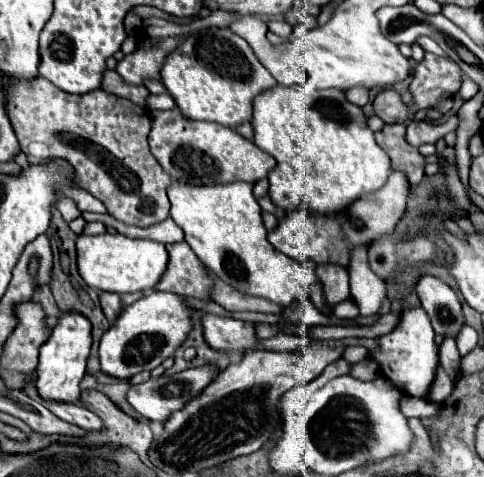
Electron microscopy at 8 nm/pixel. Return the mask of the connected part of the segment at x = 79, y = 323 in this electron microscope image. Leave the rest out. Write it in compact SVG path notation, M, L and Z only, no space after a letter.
M65 310L59 316L55 328L51 328L47 342L39 352L39 368L37 368L37 390L47 400L59 402L77 402L79 400L79 382L85 376L87 358L91 354L91 322L83 318L77 310Z

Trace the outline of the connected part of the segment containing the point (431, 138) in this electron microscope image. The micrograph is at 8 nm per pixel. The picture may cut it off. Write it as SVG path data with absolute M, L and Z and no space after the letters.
M449 116L449 120L443 122L443 124L435 124L435 122L427 122L427 120L421 120L421 122L411 120L409 128L407 128L407 140L413 146L421 146L421 144L427 144L427 142L435 144L447 132L455 130L457 124L459 124L459 120L455 120L453 116Z

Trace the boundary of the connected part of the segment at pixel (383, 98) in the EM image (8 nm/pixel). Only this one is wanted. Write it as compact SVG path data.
M393 88L381 90L373 100L373 108L375 108L375 114L387 124L407 122L407 116L409 116L409 108L403 104L401 96Z

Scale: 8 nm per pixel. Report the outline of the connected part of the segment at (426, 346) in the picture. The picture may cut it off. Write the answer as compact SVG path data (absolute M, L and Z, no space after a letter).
M421 308L403 310L397 328L391 334L379 338L379 352L371 352L371 356L379 362L381 374L387 380L391 380L403 394L427 400L437 374L439 346L435 344L435 332L431 328L431 320Z

